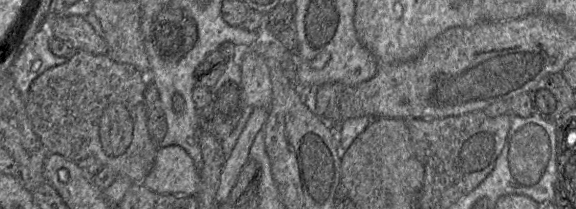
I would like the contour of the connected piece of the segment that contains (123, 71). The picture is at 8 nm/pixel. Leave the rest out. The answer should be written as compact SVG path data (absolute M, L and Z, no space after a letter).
M80 50L66 63L46 70L31 83L25 96L26 112L48 154L59 154L74 162L93 156L103 166L112 168L117 176L127 177L134 183L142 182L158 151L158 143L147 126L144 100L147 84L147 75L132 65L115 62L107 54L95 55Z

